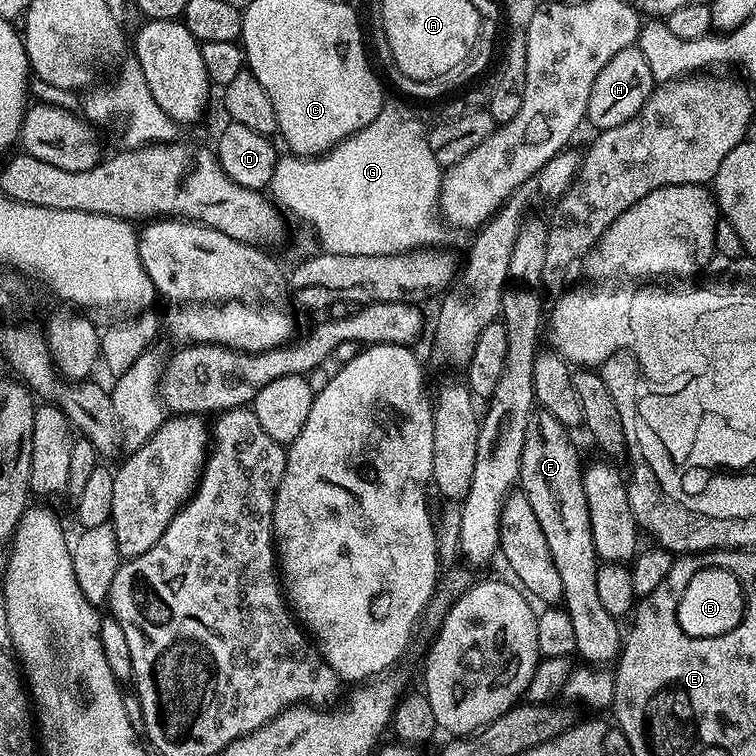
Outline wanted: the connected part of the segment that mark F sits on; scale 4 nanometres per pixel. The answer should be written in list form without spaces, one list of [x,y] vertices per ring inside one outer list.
[[[544,414],[537,424],[527,425],[518,484],[528,496],[530,506],[534,506],[534,514],[538,514],[538,526],[542,526],[542,534],[546,534],[546,546],[550,546],[552,561],[562,577],[562,604],[574,626],[575,651],[580,652],[584,659],[581,661],[597,666],[603,660],[617,659],[622,632],[616,629],[617,621],[609,616],[598,598],[598,557],[590,534],[586,490],[582,486],[584,468],[571,438],[564,432],[567,432],[565,425],[551,414]]]

